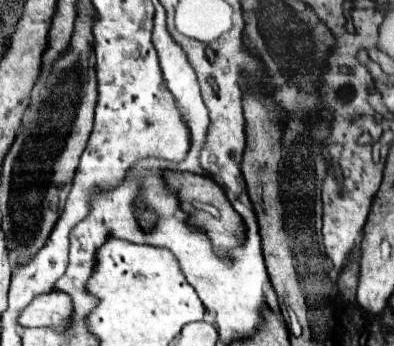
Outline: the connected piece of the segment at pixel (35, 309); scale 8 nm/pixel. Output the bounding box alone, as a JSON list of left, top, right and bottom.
[18,291,72,329]

